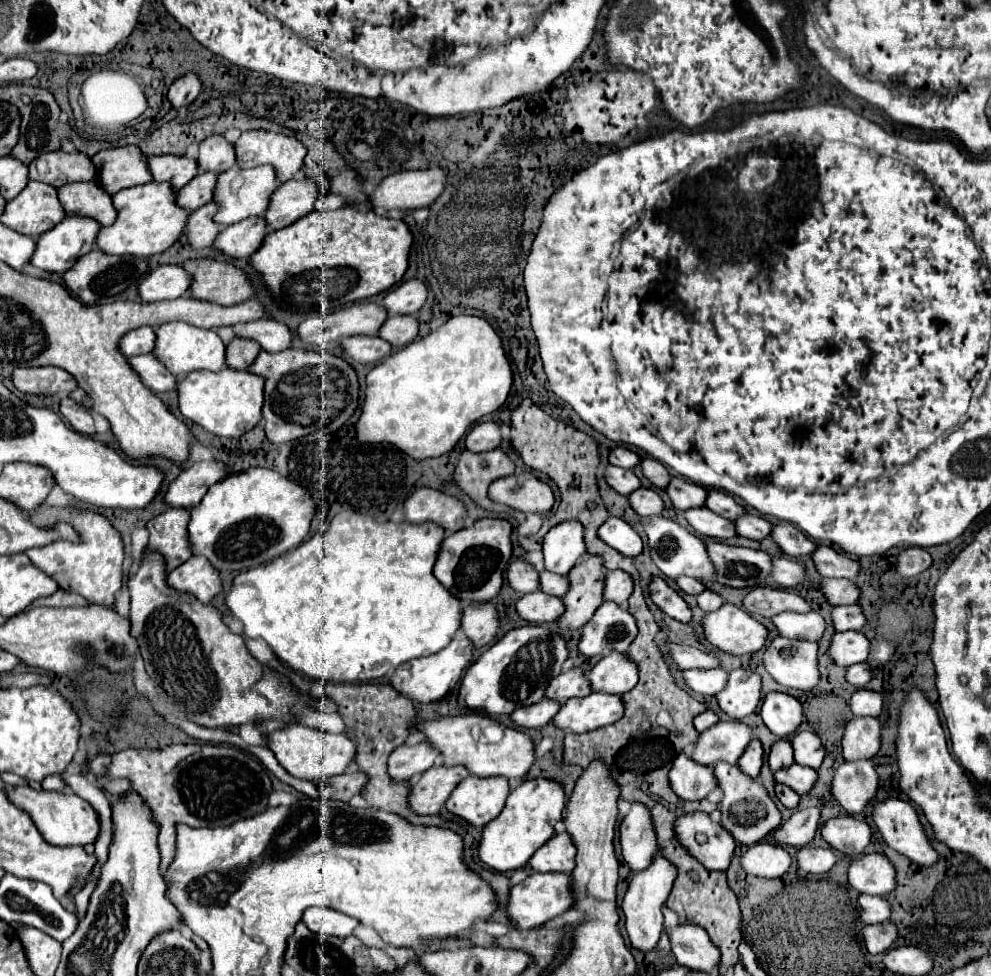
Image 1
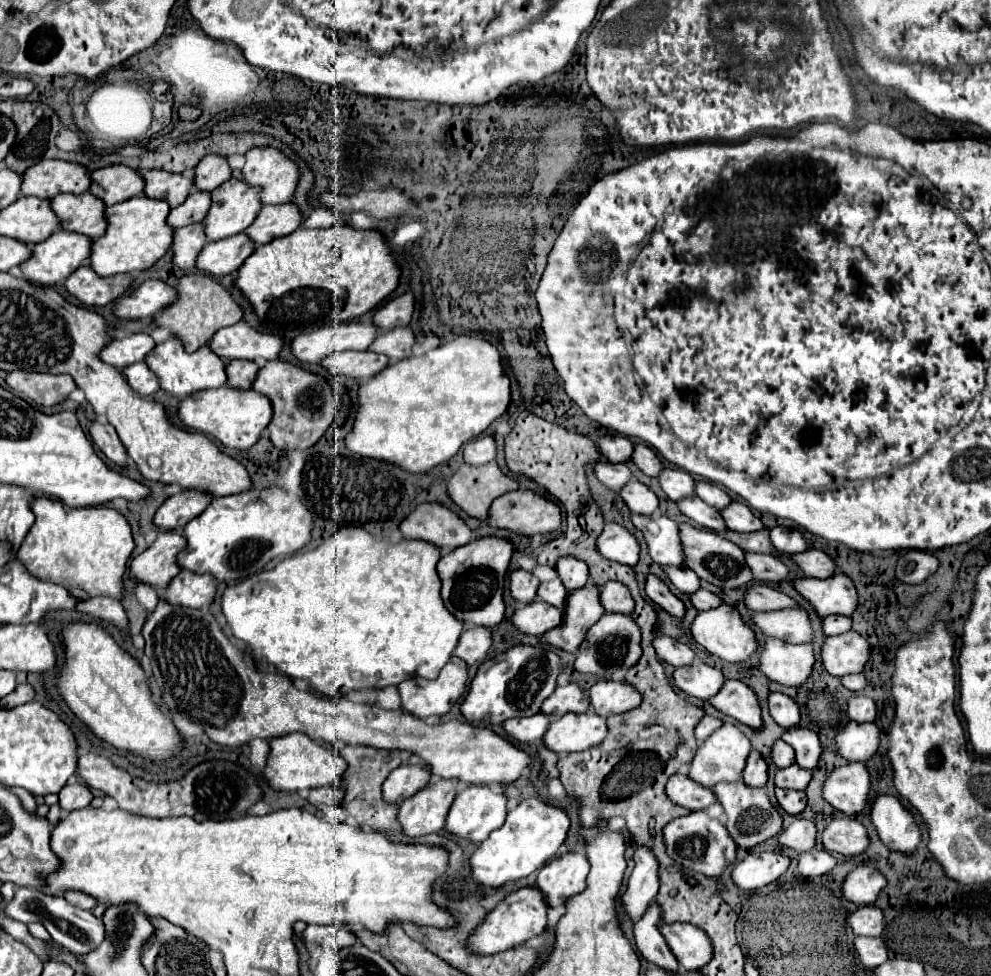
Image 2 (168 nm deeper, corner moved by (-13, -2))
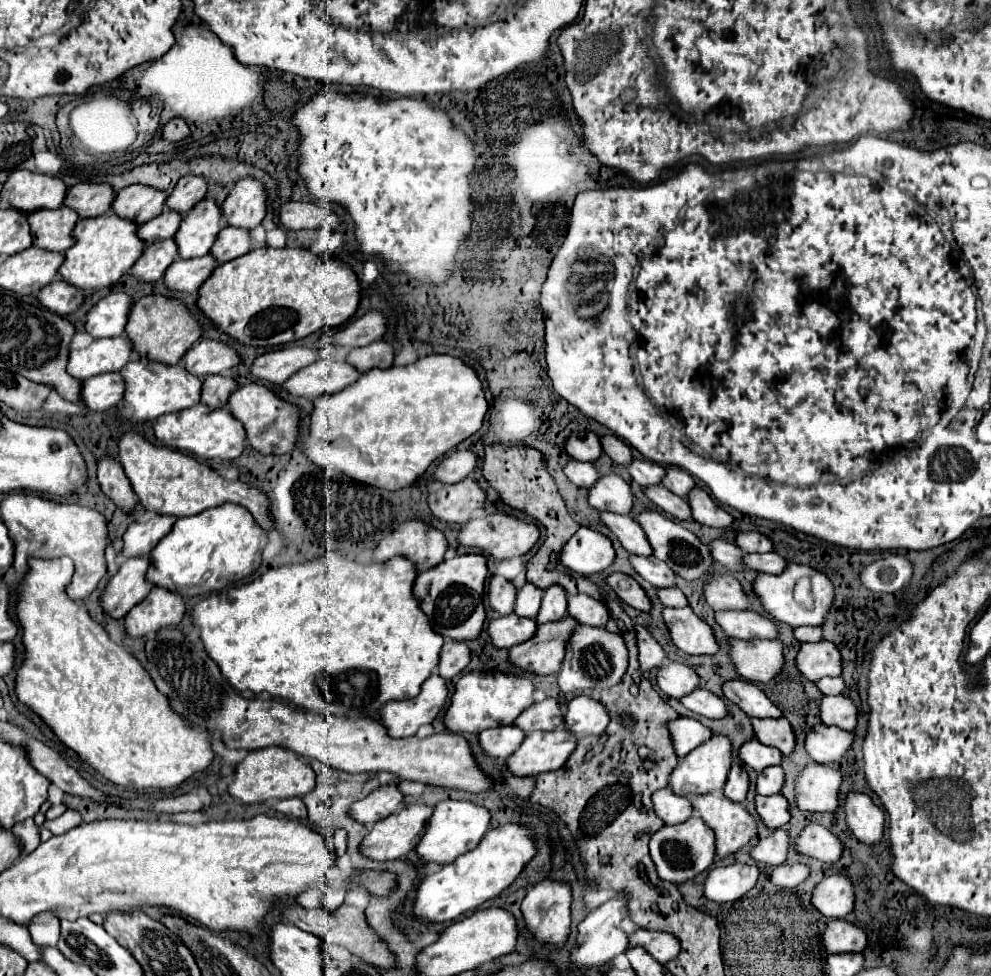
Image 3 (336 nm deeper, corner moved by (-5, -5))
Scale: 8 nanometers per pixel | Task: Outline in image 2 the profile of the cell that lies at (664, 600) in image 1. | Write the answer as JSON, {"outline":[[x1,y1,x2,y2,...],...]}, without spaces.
{"outline":[[648,574,648,576,646,576,646,586,644,586,644,590,646,590,646,596,648,596,654,604,658,604,662,610,666,610,668,614,672,614,672,616,676,616,676,618,682,618,682,616,684,616,684,604,668,590,668,586,666,586,658,576]]}

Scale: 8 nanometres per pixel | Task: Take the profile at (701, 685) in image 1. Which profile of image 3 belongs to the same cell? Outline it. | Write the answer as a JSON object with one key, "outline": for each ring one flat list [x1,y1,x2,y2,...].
{"outline":[[672,661,664,667,660,667,656,681,658,681,658,687,668,697,682,699,682,695,690,695,700,685,700,675,696,673,694,667]]}

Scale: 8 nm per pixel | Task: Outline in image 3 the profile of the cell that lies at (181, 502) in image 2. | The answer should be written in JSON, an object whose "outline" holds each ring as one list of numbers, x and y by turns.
{"outline":[[152,515,148,521,132,523,124,533,124,549,126,557,144,557,148,555,158,541,172,529,176,517,170,515]]}

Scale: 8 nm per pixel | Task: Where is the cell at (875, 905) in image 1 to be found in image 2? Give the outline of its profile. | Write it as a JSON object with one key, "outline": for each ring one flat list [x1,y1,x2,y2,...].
{"outline":[[860,906,848,914,848,926,854,936,880,936,884,930,884,912,876,906]]}

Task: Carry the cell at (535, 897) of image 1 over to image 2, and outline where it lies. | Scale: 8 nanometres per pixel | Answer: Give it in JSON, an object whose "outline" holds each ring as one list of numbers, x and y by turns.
{"outline":[[520,888,508,894,494,910,490,910,476,930,468,936,468,950,472,954,498,954,520,946,522,942,546,930,546,902,538,888]]}

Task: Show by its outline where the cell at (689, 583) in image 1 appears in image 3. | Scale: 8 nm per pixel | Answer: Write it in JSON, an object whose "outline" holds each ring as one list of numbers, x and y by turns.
{"outline":[[632,555,630,561,632,561,632,567,636,569,636,573,642,579,646,579,648,583,652,583,654,587,674,587,676,585,674,571,670,571,670,567,666,563,662,563,660,559]]}

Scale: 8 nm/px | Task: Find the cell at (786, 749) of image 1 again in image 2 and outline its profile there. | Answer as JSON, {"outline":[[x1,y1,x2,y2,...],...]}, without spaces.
{"outline":[[776,740,772,750,770,750,770,758,778,768,788,768,790,764,794,764,794,748,790,748,790,744,786,744,784,740]]}

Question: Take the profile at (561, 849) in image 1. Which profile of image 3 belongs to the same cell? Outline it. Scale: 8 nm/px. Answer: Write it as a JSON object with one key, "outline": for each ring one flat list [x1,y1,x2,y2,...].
{"outline":[[544,879,536,885,532,885,522,901,522,915,534,937,542,943,550,943,554,947,560,947,568,933,570,933,570,901,572,901,572,887,568,881,562,879]]}

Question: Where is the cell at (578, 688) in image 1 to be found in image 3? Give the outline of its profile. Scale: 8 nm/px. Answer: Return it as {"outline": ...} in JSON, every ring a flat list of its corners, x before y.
{"outline":[[546,697,540,703,530,705,526,711,520,713,520,717,514,721,516,727,522,731,552,731,558,727,564,727,564,707,558,699]]}

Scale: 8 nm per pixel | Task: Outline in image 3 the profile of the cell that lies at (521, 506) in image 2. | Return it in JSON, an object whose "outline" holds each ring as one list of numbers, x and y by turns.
{"outline":[[496,511,496,513,488,513,488,515,480,515,480,517,470,519,470,523,466,523,462,527,458,539,460,539,462,545,482,547,488,555,502,561,502,559,508,559,508,557,514,557,514,555,528,553,536,545,536,541,540,539,540,529,534,523,528,523,524,519,512,517,512,515,502,513,502,511]]}

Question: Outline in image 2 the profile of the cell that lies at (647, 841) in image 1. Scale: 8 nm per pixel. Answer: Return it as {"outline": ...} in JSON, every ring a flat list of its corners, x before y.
{"outline":[[636,848,634,870,626,890,620,894,620,904,632,922,638,922,658,894,658,860,650,848]]}

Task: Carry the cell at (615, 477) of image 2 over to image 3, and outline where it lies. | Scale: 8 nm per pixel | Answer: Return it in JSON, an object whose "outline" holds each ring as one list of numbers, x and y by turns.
{"outline":[[574,459,568,461,568,465,564,467,564,473,574,485,586,487,586,489,590,489,602,477,594,463,584,463,584,461,574,461]]}

